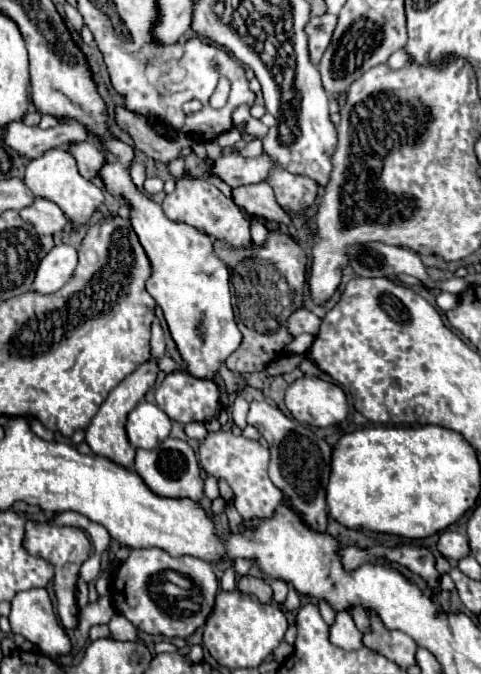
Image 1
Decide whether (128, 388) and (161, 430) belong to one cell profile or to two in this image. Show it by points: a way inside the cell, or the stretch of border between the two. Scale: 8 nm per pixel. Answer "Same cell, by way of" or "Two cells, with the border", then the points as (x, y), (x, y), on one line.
Two cells, with the border (135, 449), (128, 440), (128, 435), (126, 432), (127, 417), (128, 414), (141, 401), (143, 401), (143, 399), (145, 399)

